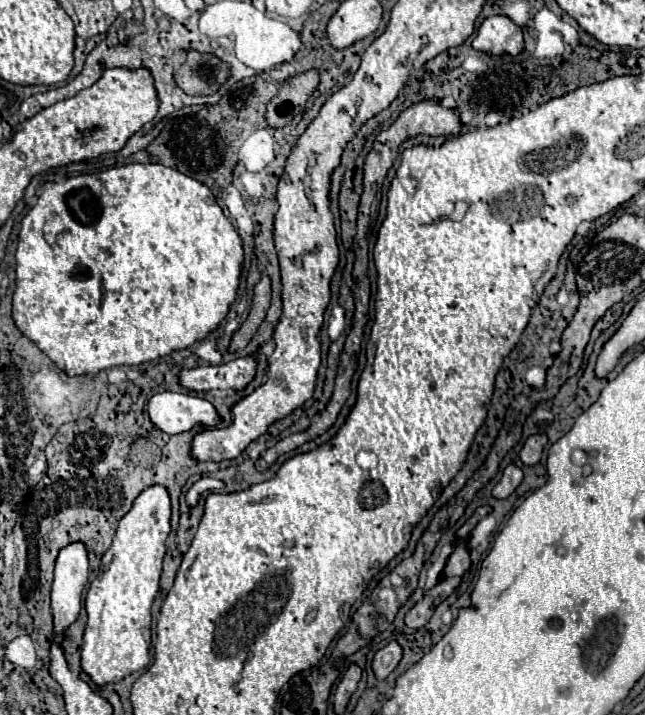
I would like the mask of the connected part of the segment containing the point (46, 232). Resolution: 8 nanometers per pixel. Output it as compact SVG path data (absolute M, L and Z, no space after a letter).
M126 164L96 172L96 174L80 174L72 176L64 182L46 182L36 206L24 216L20 234L18 234L18 250L16 250L16 292L12 300L12 318L18 330L30 338L48 358L56 362L70 376L78 374L96 374L104 368L112 366L132 366L156 360L174 350L184 350L198 340L204 340L228 314L230 304L236 298L238 278L242 272L242 240L232 226L232 222L224 216L222 208L216 204L214 194L202 182L172 170L162 164Z

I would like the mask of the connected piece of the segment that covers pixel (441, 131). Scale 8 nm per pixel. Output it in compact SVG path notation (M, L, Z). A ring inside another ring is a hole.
M420 102L406 108L398 120L374 140L376 148L398 148L404 140L416 136L458 136L460 120L454 110L442 108L438 102Z

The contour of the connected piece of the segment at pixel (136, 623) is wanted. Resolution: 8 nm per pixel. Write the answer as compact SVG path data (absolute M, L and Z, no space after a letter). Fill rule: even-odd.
M154 484L142 490L142 494L134 500L134 506L128 514L124 514L118 522L118 530L114 534L112 546L102 556L100 576L90 582L86 592L86 612L88 624L84 632L82 644L82 670L90 676L96 686L116 684L128 674L142 670L150 662L150 606L158 592L162 558L166 554L166 538L170 534L170 496L164 486Z

